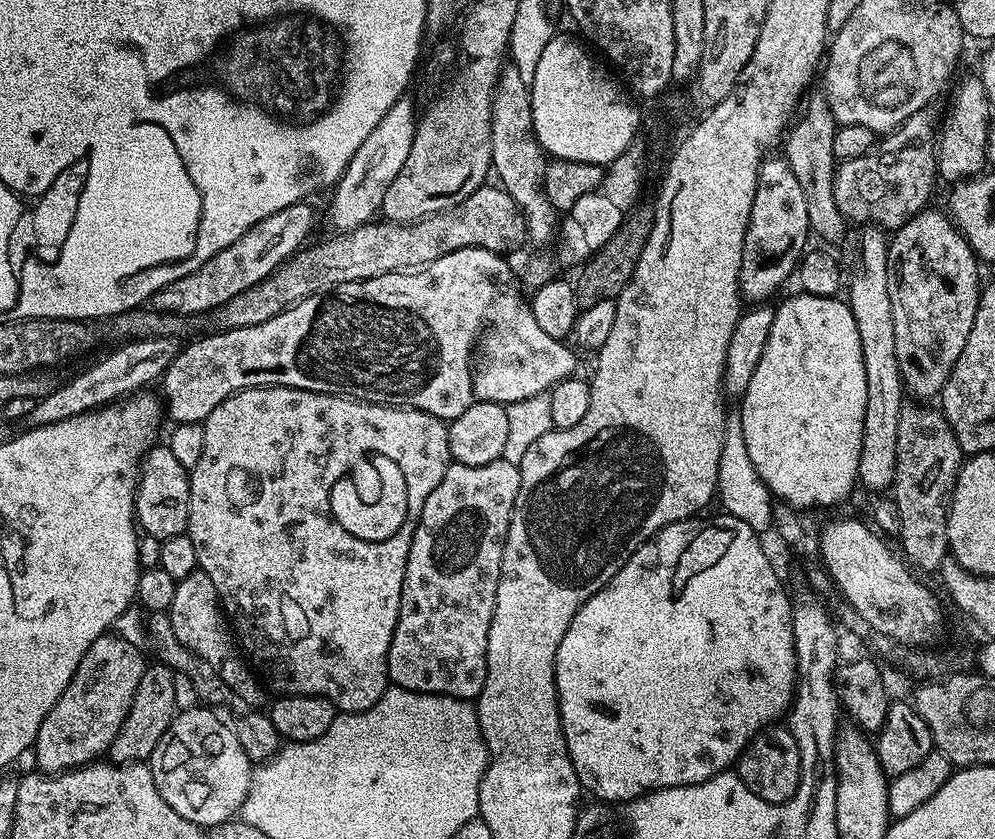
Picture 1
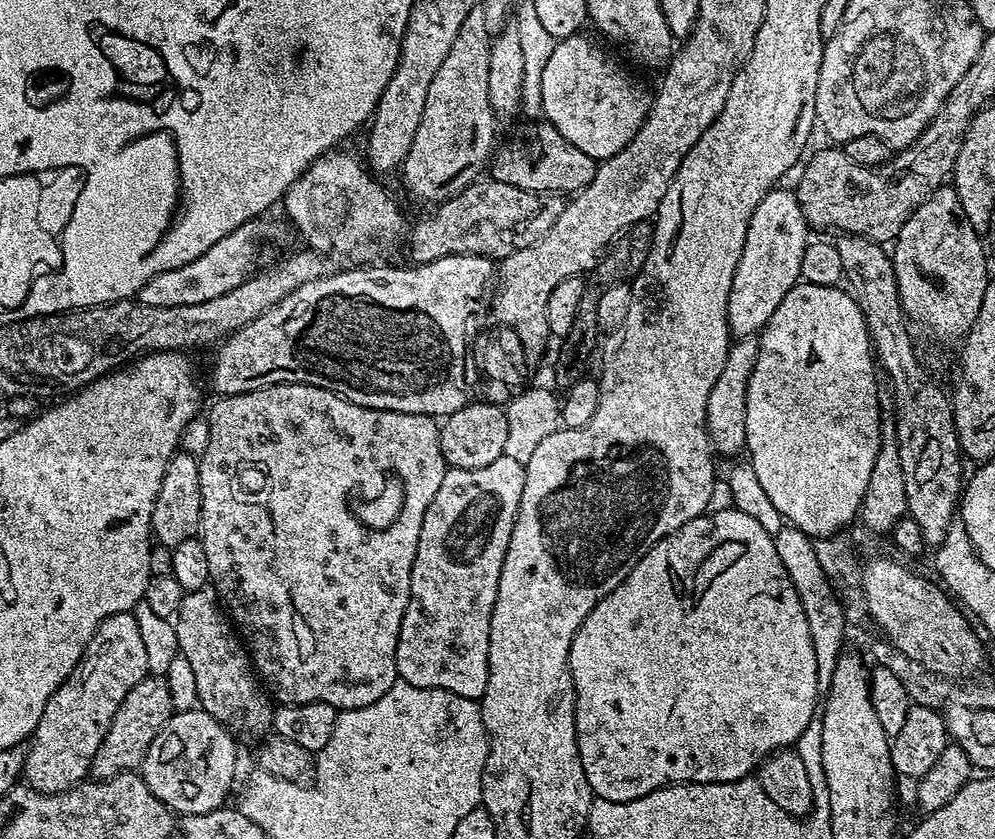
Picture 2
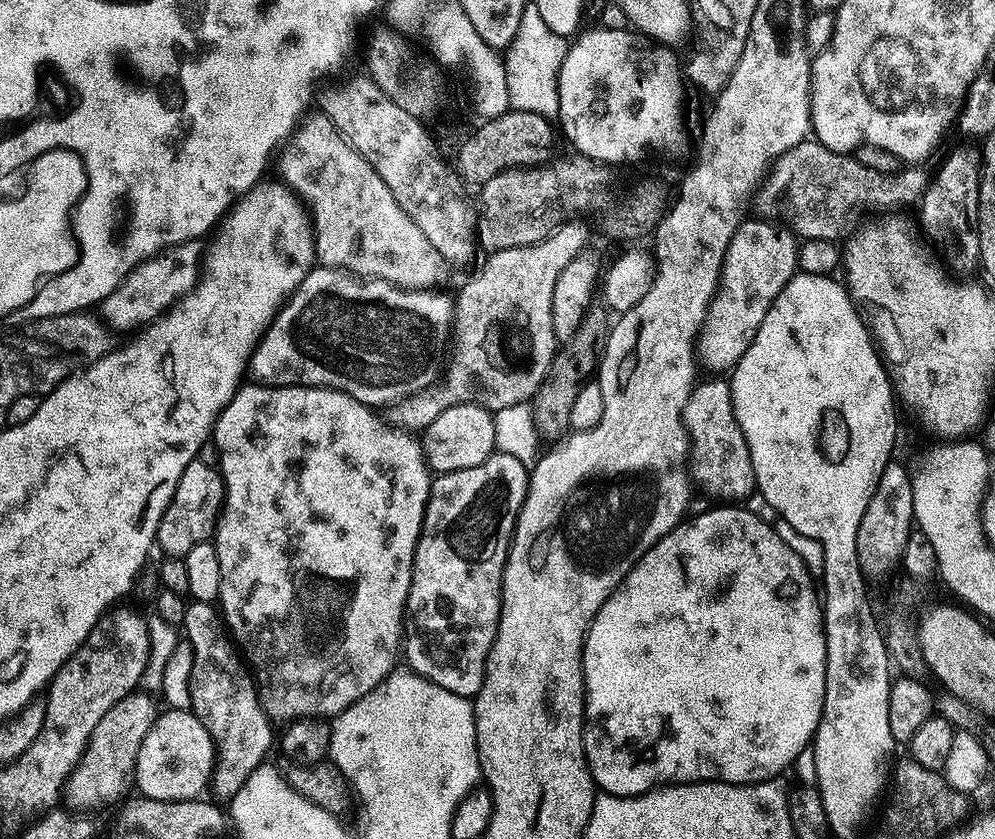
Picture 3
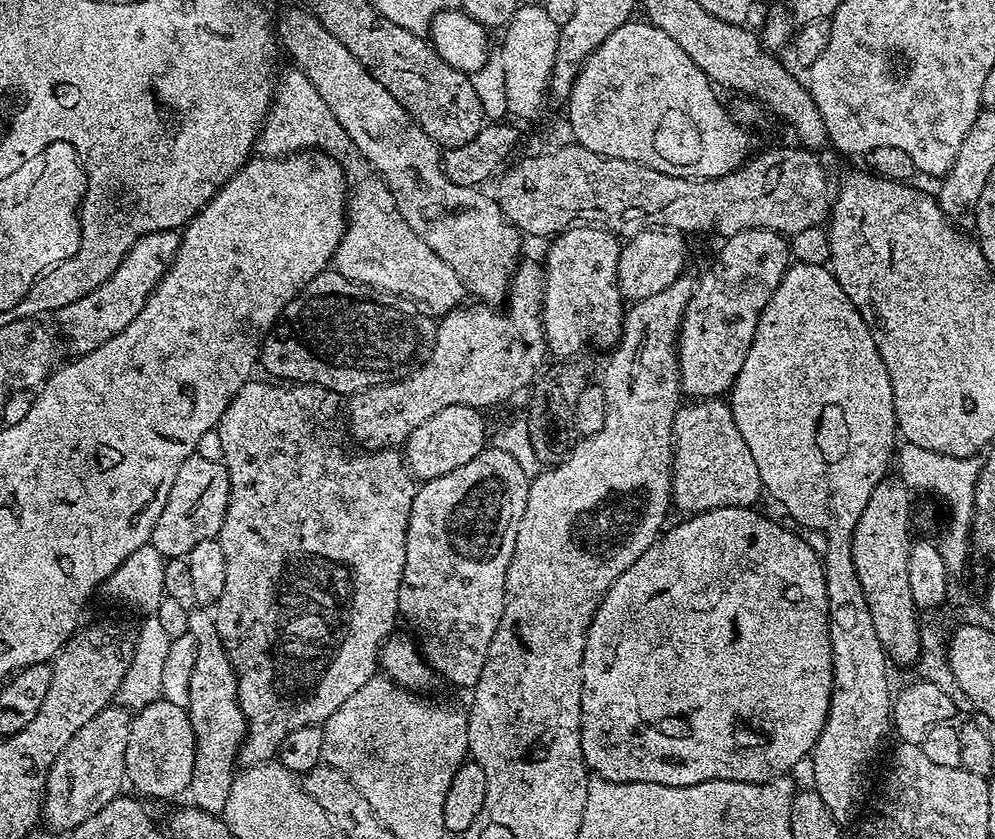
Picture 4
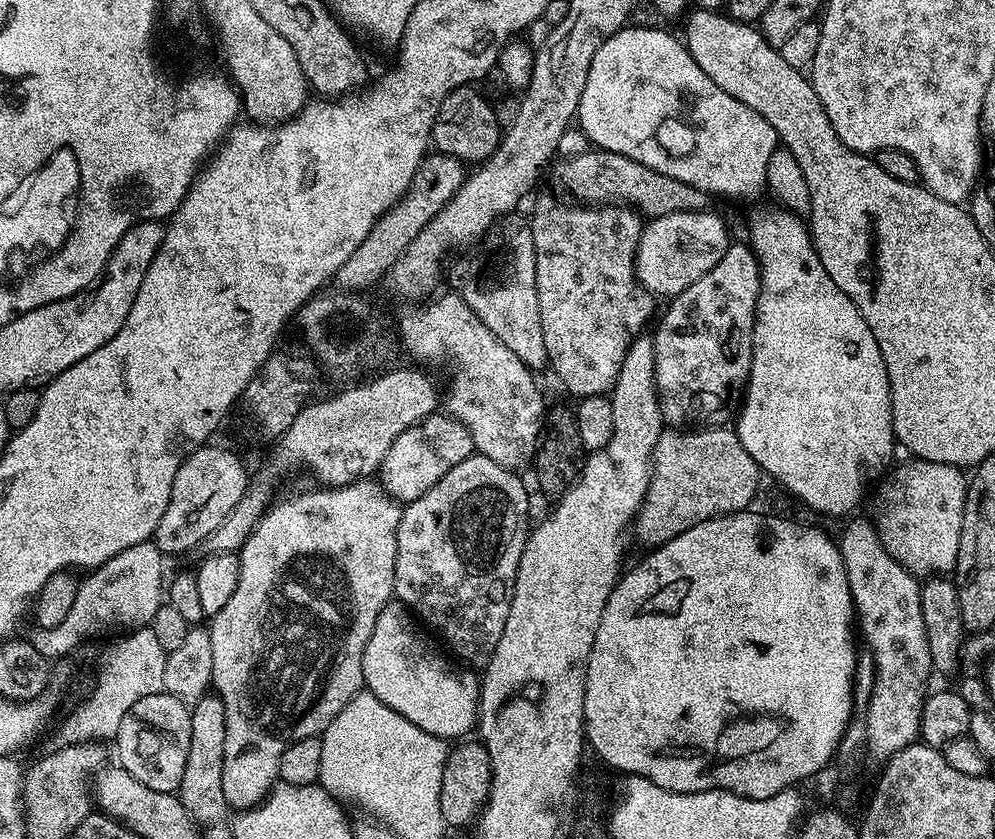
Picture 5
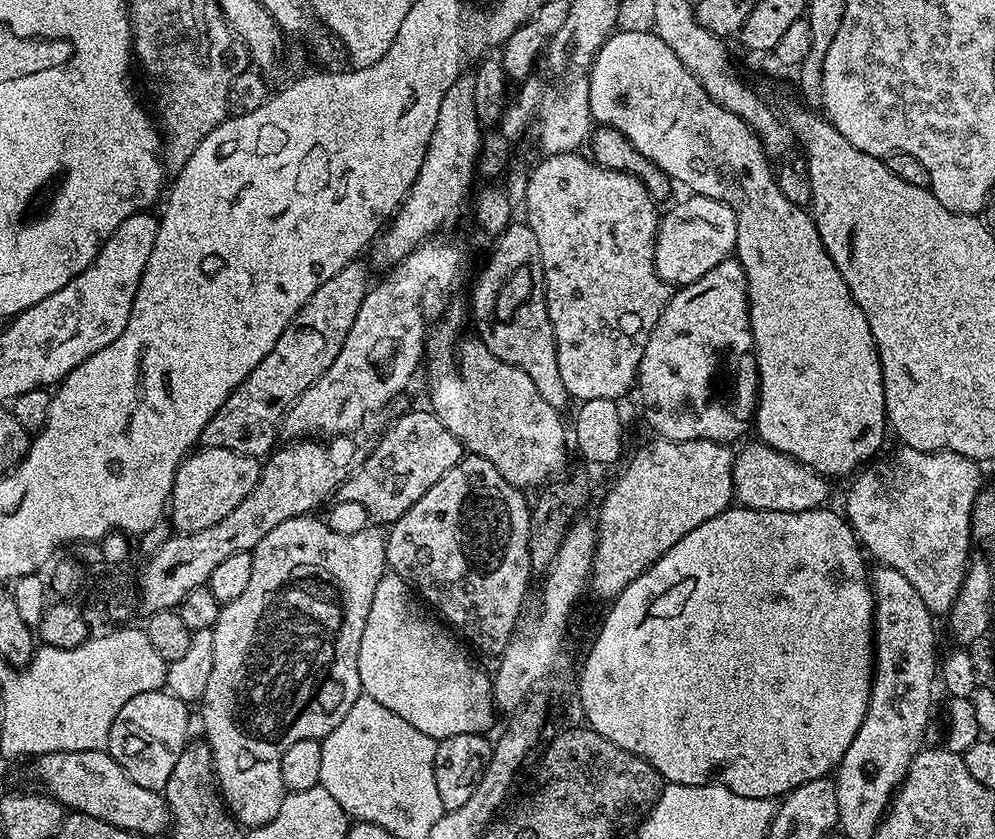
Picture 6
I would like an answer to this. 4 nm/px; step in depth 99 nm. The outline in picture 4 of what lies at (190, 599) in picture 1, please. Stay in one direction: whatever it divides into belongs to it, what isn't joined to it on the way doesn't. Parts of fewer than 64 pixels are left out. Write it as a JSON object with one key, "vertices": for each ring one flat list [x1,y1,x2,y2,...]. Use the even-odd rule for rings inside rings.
{"vertices":[[208,610,189,611,188,632,198,642,198,662,194,662,194,675,190,678,190,702,186,709,190,718,190,726,194,730,194,742,196,743,194,774,190,778,187,795,192,796,191,803,195,807,201,808,204,812,220,814,223,813,226,806,226,798,230,798,232,781,238,775,240,745,244,742,244,733,248,730,248,724,244,721,244,715,240,709,236,671,222,646,222,640,218,638,215,615]]}

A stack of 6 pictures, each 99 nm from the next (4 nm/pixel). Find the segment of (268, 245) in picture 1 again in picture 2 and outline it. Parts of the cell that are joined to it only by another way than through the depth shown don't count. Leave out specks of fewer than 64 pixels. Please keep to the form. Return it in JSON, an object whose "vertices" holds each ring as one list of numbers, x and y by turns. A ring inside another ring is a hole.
{"vertices":[[264,218,248,220,230,234,226,234,226,238,214,242,214,246,210,246,210,250,206,250,206,254,194,258,194,262,186,262,186,266,178,266,174,270,166,270,162,274,150,278,150,282,146,282,138,293,140,303,146,306,194,306,198,302,210,302,210,298,218,298,222,294,226,294,226,290,234,290,234,286,242,286,242,282,253,275,254,269,257,267,255,264,256,259,260,256,260,243,272,232,271,226,266,221,267,219]]}

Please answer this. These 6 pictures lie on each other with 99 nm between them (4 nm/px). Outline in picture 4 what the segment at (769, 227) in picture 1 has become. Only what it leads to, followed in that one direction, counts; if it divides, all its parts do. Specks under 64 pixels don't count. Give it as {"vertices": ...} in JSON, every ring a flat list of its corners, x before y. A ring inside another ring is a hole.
{"vertices":[[765,228,742,230,727,237,721,244,724,245,721,246,720,253,713,258,708,273,701,280,695,281,692,297,683,318,680,319,678,333,680,391,688,398,720,398,736,383,742,370,742,362,746,362,746,354,752,345,762,310,768,305,790,263,789,241,781,233,771,232]]}

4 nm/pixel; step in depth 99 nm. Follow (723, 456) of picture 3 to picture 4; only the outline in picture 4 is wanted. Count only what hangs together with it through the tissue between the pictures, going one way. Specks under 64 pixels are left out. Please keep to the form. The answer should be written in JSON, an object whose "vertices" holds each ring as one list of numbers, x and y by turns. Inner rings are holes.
{"vertices":[[700,398,695,402,685,403,677,408,674,426,672,427,672,503,675,511,684,512,680,514,695,514,718,510,719,508,751,508,757,503,755,500,759,496,762,496,762,485,758,474,758,465,754,463,754,457,750,455,750,446,746,446,746,441,742,438,742,434,734,422,731,403,724,398]]}

